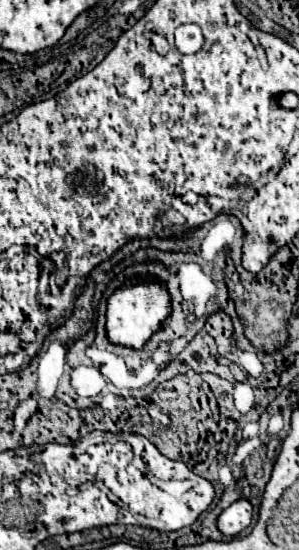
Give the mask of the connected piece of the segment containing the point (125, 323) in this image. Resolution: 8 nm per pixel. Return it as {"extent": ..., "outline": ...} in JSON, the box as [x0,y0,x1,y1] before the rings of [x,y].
{"extent":[107,277,171,351],"outline":[[[137,277],[137,279],[127,279],[123,287],[115,289],[109,299],[107,299],[107,341],[111,345],[121,345],[133,351],[143,349],[153,333],[157,333],[163,327],[163,321],[171,317],[171,295],[167,291],[167,285],[157,281],[155,277]]]}

